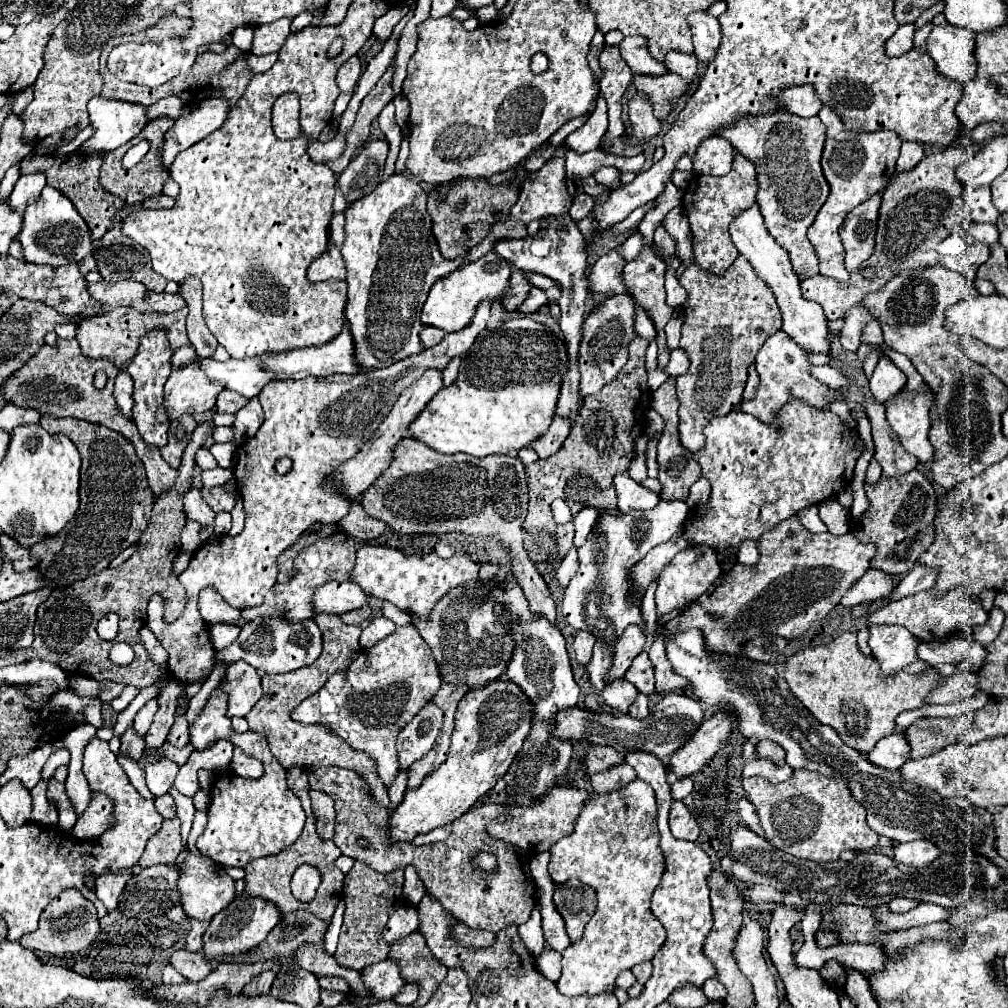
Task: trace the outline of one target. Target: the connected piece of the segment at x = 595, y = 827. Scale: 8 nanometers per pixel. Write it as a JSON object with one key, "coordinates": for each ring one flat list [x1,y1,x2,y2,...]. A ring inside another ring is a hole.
{"coordinates":[[633,779,619,791,589,795,573,833,559,839,549,853,549,875,555,883,577,877,597,893,597,911,587,923,583,939,563,951,563,975,557,987,569,997,613,991,621,971,651,961,665,941,665,929,649,909,651,893,665,871,653,787,643,779]]}

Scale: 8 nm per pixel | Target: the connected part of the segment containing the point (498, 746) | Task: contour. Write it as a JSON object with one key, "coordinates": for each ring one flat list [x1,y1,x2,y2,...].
{"coordinates":[[499,679,479,691,473,689,467,693,455,715,455,731,447,761,437,771,429,773,415,791,407,789,401,805,389,815,389,843,411,843,415,835,443,827,469,811,477,799,493,789,497,779,507,773,531,731,531,721,531,703,515,683,503,683]]}

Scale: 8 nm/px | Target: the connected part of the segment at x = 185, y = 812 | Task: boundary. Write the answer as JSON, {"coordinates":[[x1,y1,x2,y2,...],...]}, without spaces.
{"coordinates":[[171,789,169,795,171,795,171,797,175,799,175,803,177,803,177,817,179,817,179,821,181,821,181,837,183,837,183,843,185,843,185,841,187,841,187,835,189,835,189,831,191,831,195,807,193,807,193,801,191,801,191,799,175,793,173,789]]}

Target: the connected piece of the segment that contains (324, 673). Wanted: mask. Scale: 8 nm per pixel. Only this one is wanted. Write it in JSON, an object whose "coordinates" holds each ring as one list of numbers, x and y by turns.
{"coordinates":[[321,613,319,617,315,617,315,623,319,625,319,629,323,633,323,653,309,667,303,667,303,669,297,669,297,671,291,671,291,673,283,673,283,675,263,675,261,677,261,685,263,685,265,695,255,703,251,713,245,717,247,723,249,723,249,729,259,731,267,737,271,753,277,757,277,761,285,769,289,769,293,765,295,767,335,765,335,767,353,769,361,777,365,777,365,781,369,783,371,793,373,793,371,797,375,797,383,807,389,807,387,787,381,781,381,777,377,775,375,759,371,759,363,751,351,749,345,741,339,741,339,737,335,737,333,733,327,733,327,729,323,729,321,725,299,725,299,723,291,721,289,711,299,701,303,701,311,693,319,691,333,673,339,673,339,671,347,669,347,665,351,665,351,661,355,661,355,657,361,653,361,647,359,647,361,627,345,625,343,621,339,621,337,615,327,615,327,613]]}

